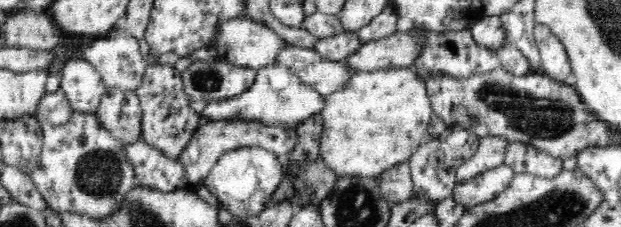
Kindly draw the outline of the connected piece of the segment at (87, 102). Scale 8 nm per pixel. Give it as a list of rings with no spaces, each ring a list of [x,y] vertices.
[[[76,56],[68,59],[62,68],[60,89],[73,110],[96,115],[107,86],[92,64]]]

